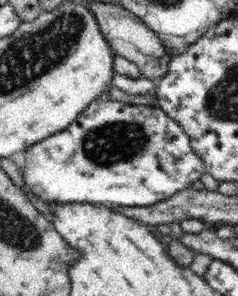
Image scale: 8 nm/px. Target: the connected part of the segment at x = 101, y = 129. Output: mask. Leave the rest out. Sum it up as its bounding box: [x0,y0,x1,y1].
[22,99,206,207]

